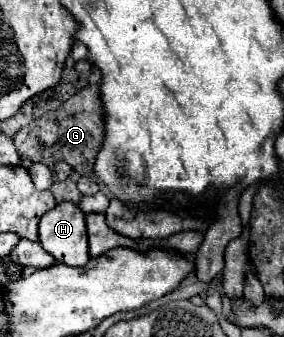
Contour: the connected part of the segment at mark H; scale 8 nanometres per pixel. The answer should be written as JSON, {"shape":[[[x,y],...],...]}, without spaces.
{"shape":[[[69,201],[57,203],[39,221],[39,243],[59,263],[85,265],[91,259],[85,213]]]}

